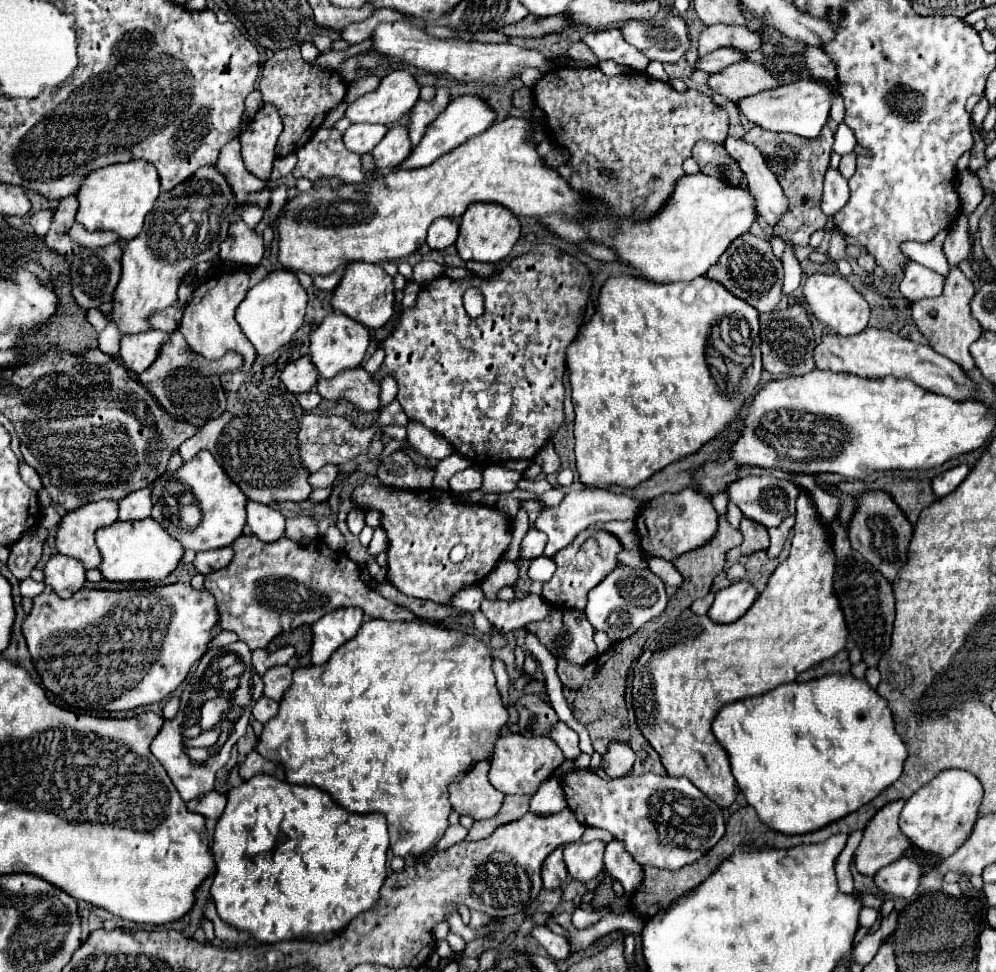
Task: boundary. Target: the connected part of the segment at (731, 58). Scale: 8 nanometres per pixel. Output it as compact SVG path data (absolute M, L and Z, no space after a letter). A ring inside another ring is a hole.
M718 48L706 56L700 56L696 60L696 70L704 70L708 74L712 72L720 72L722 68L734 64L734 62L740 62L744 60L744 54L734 50L734 48Z

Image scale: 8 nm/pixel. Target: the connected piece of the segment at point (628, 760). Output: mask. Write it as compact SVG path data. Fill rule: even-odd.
M614 742L608 748L608 752L602 756L602 770L610 778L620 778L632 770L634 760L636 760L636 754L626 742Z

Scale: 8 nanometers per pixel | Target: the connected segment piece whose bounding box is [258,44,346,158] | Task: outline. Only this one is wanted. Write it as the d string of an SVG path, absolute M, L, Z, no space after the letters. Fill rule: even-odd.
M298 44L278 50L270 60L266 60L258 88L260 88L262 100L266 104L274 104L284 122L284 132L280 134L280 140L276 144L278 158L288 156L298 148L302 148L312 138L312 134L322 126L326 114L334 106L338 106L346 94L346 84L340 78L340 74L336 70L320 68L304 62L300 56Z

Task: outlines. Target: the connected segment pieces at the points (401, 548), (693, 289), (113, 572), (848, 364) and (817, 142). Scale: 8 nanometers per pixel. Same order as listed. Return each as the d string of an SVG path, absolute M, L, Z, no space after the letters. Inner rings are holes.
M362 482L360 486L354 488L352 502L362 510L382 514L380 524L388 536L388 550L386 550L388 582L406 596L426 598L426 600L432 600L438 604L448 604L462 588L482 582L488 576L488 572L498 564L498 560L502 558L502 554L506 552L506 548L512 540L510 516L506 516L498 508L492 508L486 504L456 500L456 496L450 490L438 490L438 488L404 490L404 488L396 488L396 486L384 486L384 484L376 486L370 482ZM456 544L466 546L466 556L462 562L450 560L450 550Z
M632 276L606 280L600 290L596 314L566 352L575 412L575 468L580 482L588 488L610 488L612 484L636 488L668 464L698 452L724 428L728 428L732 422L738 422L744 406L754 398L763 372L763 365L760 368L762 354L758 350L761 343L759 331L758 310L706 276L690 282L674 282L670 286L658 286L656 282L646 282L644 278ZM724 316L744 318L750 324L752 338L756 342L752 348L754 358L758 356L758 362L754 360L754 366L750 366L743 375L738 392L731 395L718 392L714 378L708 374L706 362L710 328Z
M154 518L116 522L112 526L100 528L96 532L96 544L104 558L100 564L100 572L104 574L104 578L124 584L138 580L164 580L178 568L184 554L182 544L166 534L166 530Z
M866 328L862 330L862 334L856 334L854 338L842 338L840 334L826 332L822 336L822 342L814 350L814 360L816 360L816 368L832 370L832 372L848 372L868 378L884 378L884 376L908 378L928 392L942 394L954 400L970 400L978 396L976 394L978 390L972 384L972 380L952 360L934 352L926 344L916 344L884 328Z
M754 126L744 136L748 142L756 142L756 146L764 152L768 159L770 169L776 175L784 196L788 200L788 210L784 217L772 228L774 236L779 236L784 242L790 242L794 246L808 246L810 236L824 228L828 222L828 216L822 212L822 182L824 174L828 170L834 134L830 128L824 128L818 138L798 138L794 134L778 134L762 130L760 126ZM778 162L778 165L774 165Z

